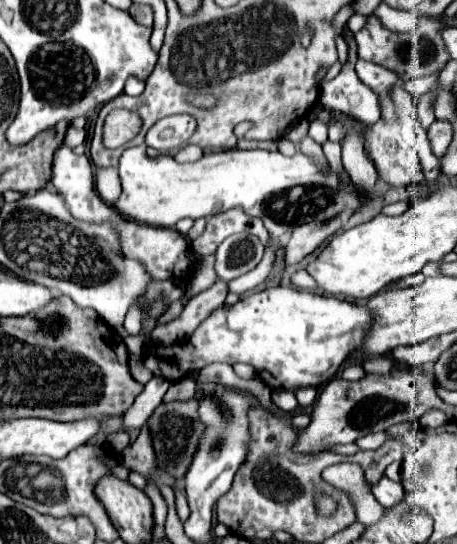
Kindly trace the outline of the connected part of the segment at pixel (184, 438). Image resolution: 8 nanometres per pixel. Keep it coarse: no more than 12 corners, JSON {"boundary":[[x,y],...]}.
{"boundary":[[197,400],[149,416],[157,468],[181,480],[203,434]]}

